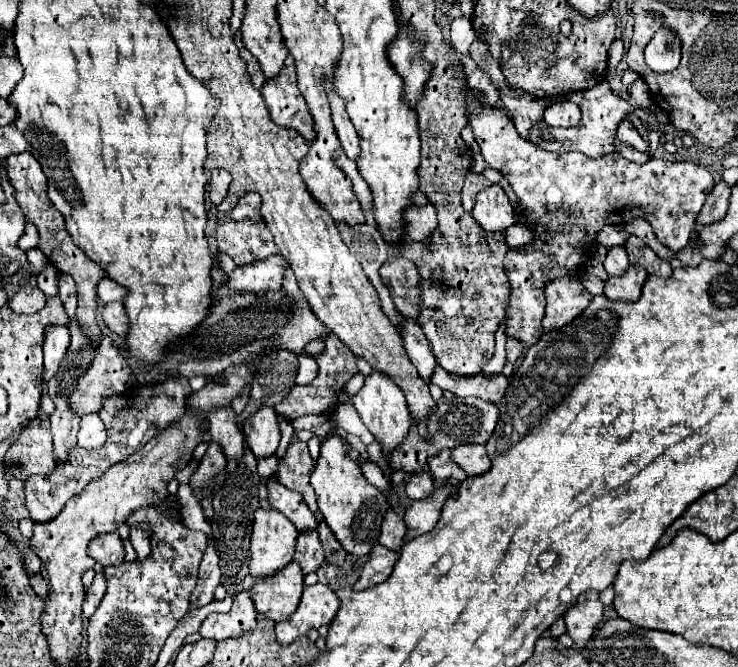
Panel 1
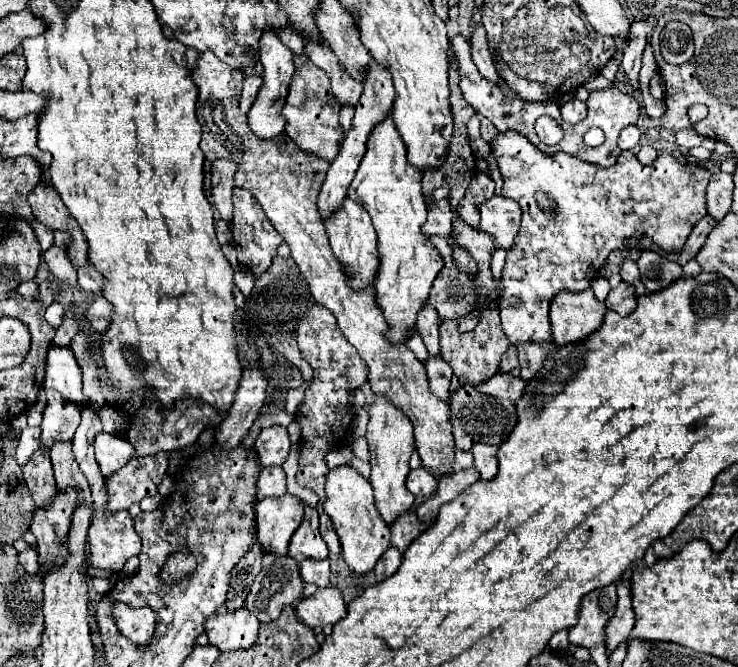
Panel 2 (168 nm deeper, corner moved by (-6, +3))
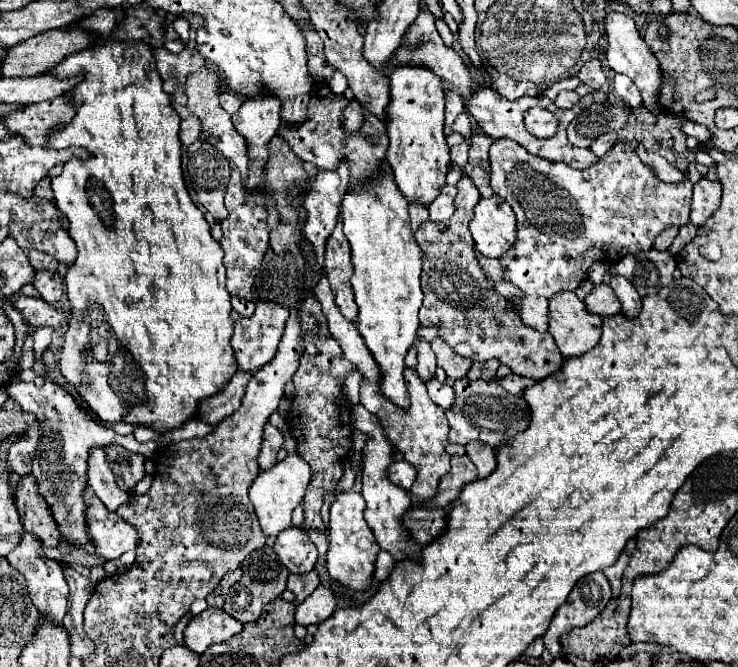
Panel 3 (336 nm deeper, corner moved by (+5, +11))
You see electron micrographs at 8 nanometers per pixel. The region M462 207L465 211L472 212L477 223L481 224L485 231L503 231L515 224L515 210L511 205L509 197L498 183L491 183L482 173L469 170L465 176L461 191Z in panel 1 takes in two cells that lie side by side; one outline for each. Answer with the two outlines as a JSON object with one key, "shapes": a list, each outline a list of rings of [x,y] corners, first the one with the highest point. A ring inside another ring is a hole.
{"shapes":[[[[469,170],[469,174],[465,176],[464,184],[462,184],[460,194],[462,207],[465,208],[465,211],[472,212],[475,206],[476,195],[490,185],[492,185],[491,181],[486,179],[482,173]]],[[[498,183],[476,195],[472,215],[485,231],[503,231],[516,222],[514,206]]]]}

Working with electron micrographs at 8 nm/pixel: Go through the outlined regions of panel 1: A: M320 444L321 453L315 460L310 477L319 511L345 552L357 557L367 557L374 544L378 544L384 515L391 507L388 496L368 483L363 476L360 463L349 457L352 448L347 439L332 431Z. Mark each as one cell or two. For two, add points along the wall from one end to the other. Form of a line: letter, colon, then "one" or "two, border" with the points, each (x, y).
A: one

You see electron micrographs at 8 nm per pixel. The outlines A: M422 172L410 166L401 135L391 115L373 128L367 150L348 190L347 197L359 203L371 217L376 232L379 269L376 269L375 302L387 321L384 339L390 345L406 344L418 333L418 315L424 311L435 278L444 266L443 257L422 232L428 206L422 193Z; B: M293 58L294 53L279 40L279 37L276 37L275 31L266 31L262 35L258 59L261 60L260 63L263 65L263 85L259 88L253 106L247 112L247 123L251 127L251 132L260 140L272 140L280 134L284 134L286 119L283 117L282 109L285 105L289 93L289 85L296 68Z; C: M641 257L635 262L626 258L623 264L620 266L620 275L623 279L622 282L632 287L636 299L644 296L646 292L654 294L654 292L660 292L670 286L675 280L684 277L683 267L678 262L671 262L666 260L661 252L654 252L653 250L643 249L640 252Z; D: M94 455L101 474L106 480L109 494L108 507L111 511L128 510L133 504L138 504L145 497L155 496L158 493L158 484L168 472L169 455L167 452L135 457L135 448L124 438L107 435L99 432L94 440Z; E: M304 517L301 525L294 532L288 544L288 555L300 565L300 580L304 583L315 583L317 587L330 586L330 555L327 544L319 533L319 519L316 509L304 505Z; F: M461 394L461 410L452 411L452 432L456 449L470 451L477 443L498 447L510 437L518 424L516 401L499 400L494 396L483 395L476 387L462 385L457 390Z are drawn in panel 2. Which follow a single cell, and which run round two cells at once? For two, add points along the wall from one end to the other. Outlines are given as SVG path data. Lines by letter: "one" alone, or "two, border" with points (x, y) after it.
A: one
B: one
C: two, border (636, 262), (640, 282), (647, 291)
D: two, border (134, 457), (127, 461), (106, 481)
E: two, border (327, 559), (317, 561), (307, 559), (299, 564)
F: one

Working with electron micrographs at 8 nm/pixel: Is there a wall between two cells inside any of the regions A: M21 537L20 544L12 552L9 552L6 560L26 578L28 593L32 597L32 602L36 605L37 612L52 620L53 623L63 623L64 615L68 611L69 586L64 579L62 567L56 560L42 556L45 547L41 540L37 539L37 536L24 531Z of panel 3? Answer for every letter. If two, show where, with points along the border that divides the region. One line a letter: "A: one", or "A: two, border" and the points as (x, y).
A: one

